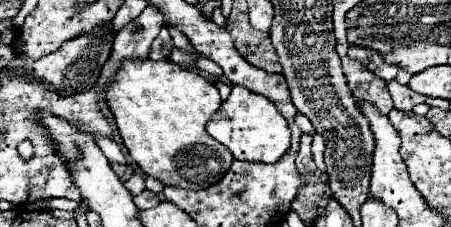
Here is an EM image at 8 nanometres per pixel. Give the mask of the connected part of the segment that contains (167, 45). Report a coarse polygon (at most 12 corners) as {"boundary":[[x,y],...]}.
{"boundary":[[161,29],[151,45],[151,61],[167,59],[173,51],[169,29]]}

